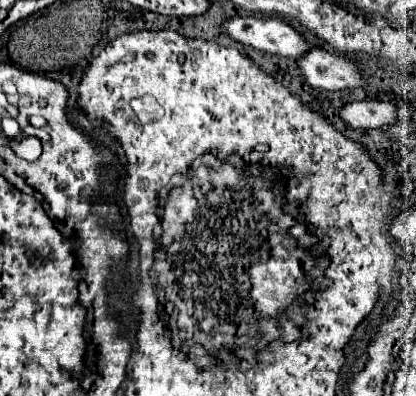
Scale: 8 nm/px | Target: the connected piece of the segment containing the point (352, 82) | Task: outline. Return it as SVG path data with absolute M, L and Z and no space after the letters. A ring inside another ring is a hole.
M324 48L308 50L298 60L298 70L312 88L344 90L364 84L356 62L338 54L330 54Z

